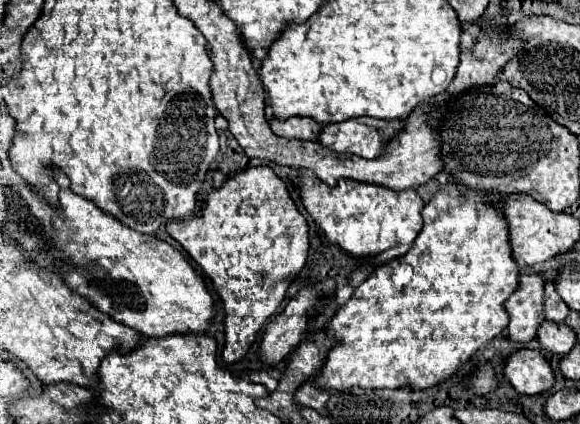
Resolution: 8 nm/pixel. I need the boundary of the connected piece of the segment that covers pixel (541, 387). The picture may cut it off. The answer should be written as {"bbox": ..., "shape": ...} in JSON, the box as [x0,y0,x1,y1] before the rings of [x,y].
{"bbox":[504,350,554,394],"shape":[[[520,350],[506,360],[504,376],[520,394],[542,394],[554,386],[548,360],[536,350]]]}

